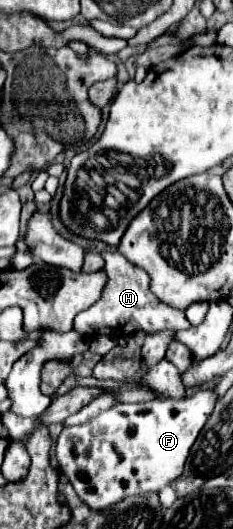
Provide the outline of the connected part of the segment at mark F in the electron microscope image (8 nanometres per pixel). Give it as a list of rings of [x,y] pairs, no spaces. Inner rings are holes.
[[[197,390],[183,400],[119,404],[83,426],[69,426],[55,444],[59,470],[67,474],[79,498],[95,510],[103,510],[125,496],[159,492],[183,472],[189,450],[217,400],[215,390]]]

